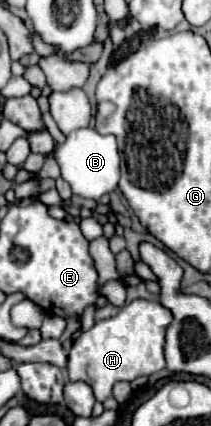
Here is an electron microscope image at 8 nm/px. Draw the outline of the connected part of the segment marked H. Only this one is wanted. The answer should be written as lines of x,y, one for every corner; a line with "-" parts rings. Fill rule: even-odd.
136,299
130,305
124,305
118,315
98,321
92,329
74,339
66,365
70,381
86,381
92,387
94,397
104,401
112,395
114,383
134,381
136,377
152,375
164,369
166,361
162,349
170,321
172,313
158,301

